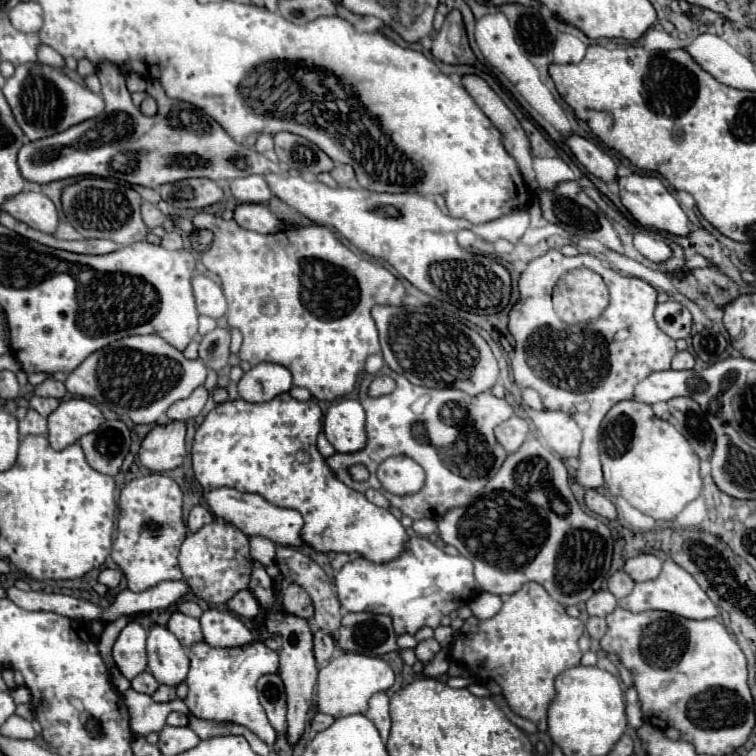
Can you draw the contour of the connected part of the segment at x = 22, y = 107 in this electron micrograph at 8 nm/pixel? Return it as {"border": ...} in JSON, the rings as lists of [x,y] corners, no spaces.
{"border":[[[38,61],[18,65],[14,75],[6,79],[6,85],[2,87],[2,91],[12,107],[12,113],[18,125],[22,127],[22,131],[30,141],[62,133],[68,127],[78,125],[86,119],[92,119],[104,111],[102,95],[96,95],[84,85],[72,81],[62,69],[42,65]]]}

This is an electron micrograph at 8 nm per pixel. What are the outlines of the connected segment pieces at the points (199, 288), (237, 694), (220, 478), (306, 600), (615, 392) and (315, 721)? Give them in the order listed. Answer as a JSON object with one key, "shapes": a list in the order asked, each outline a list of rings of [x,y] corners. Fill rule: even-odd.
{"shapes":[[[[194,275],[192,289],[196,297],[196,307],[200,315],[220,319],[226,313],[226,297],[222,287],[208,275]]],[[[206,641],[194,643],[188,647],[190,657],[190,673],[186,677],[188,695],[184,703],[188,705],[190,713],[200,719],[208,721],[228,721],[238,723],[254,731],[262,741],[268,745],[274,745],[276,733],[264,713],[264,707],[258,701],[256,693],[256,681],[266,673],[278,671],[278,653],[268,649],[262,641],[252,641],[242,647],[228,647],[228,649],[216,649],[210,647]]],[[[282,393],[268,403],[248,403],[242,399],[220,403],[206,415],[204,423],[194,435],[194,475],[204,491],[232,487],[240,493],[258,493],[266,497],[266,501],[270,501],[272,505],[290,505],[290,509],[298,509],[306,521],[306,529],[302,529],[302,539],[306,541],[306,545],[320,553],[358,553],[372,563],[388,563],[398,559],[408,541],[404,525],[388,509],[376,507],[364,497],[364,493],[358,493],[336,479],[334,471],[316,449],[316,437],[320,429],[322,411],[314,399],[296,401],[288,393]]],[[[288,585],[284,589],[282,599],[280,599],[280,607],[284,613],[292,613],[302,619],[312,619],[312,615],[314,615],[314,607],[312,607],[310,597],[298,585]]],[[[550,249],[548,253],[532,259],[528,263],[526,271],[520,275],[518,287],[520,287],[520,299],[512,307],[510,323],[508,323],[508,331],[516,339],[516,351],[512,355],[512,373],[514,373],[516,385],[520,389],[526,389],[526,387],[536,389],[540,393],[540,399],[546,409],[564,411],[576,419],[576,423],[584,431],[576,481],[584,489],[598,489],[604,485],[602,469],[600,469],[600,455],[598,455],[598,435],[600,435],[600,423],[602,423],[604,415],[618,401],[632,399],[634,387],[642,379],[646,379],[650,373],[670,369],[670,361],[676,353],[676,341],[672,337],[668,337],[664,331],[660,331],[660,327],[654,321],[658,291],[642,279],[624,277],[624,275],[616,273],[614,269],[606,267],[594,255],[566,257],[556,249]],[[580,267],[586,267],[586,269],[592,269],[594,273],[598,273],[610,291],[610,305],[604,309],[604,313],[596,321],[582,325],[582,329],[566,325],[562,319],[558,319],[558,315],[552,309],[552,289],[554,289],[556,281],[560,279],[560,275],[564,275],[572,269],[580,269]]],[[[316,713],[316,715],[312,717],[310,727],[312,727],[314,731],[324,731],[324,729],[328,729],[332,723],[334,723],[334,717],[332,717],[332,715],[326,715],[326,713]]]]}

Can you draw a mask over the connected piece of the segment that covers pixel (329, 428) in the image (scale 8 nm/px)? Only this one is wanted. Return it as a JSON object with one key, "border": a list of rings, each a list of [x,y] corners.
{"border":[[[340,399],[332,403],[324,415],[326,439],[334,445],[336,453],[356,453],[366,447],[366,415],[358,399]]]}

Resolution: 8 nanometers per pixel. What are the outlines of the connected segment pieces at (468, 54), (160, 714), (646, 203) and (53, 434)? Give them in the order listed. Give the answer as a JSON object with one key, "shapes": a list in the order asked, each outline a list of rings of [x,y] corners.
{"shapes":[[[[454,9],[448,13],[444,27],[434,37],[432,55],[448,65],[474,65],[476,63],[476,57],[466,37],[466,29],[464,29],[460,11]]],[[[128,689],[124,693],[124,703],[130,713],[130,731],[134,735],[148,735],[152,731],[160,731],[166,725],[166,717],[170,711],[178,711],[178,699],[166,703],[152,701],[150,695]]],[[[628,175],[618,179],[620,195],[624,207],[630,211],[630,215],[644,227],[652,227],[658,231],[666,231],[672,235],[688,235],[692,229],[688,227],[688,215],[682,211],[680,203],[672,197],[672,193],[662,185],[656,177],[642,177],[642,175]]],[[[68,399],[48,417],[48,441],[54,449],[76,443],[82,435],[96,431],[104,421],[102,411],[86,399]]]]}

